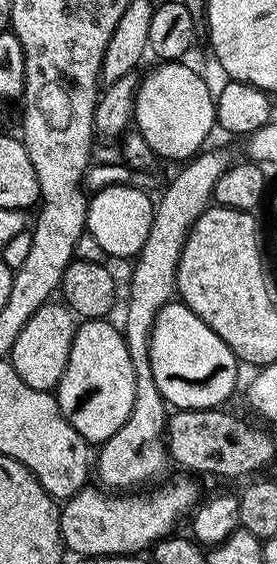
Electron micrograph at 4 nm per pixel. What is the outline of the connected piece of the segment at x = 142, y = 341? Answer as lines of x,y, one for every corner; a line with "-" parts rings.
211,148
198,152
178,167
181,169
166,186
161,201
156,201
151,234
147,234
147,242
143,242
132,261
133,276
127,287
129,309
125,312
123,335
127,342
127,354
131,354
131,366
135,370
135,402
127,422
123,422
123,426
119,426
119,430
115,430
115,434
100,445
98,452
101,453
95,456
95,476
101,479
100,487
113,494
129,494
156,485
162,479
160,476
171,468
169,447
165,445
167,405
159,386
155,386
155,374
151,374
151,334
159,310
174,299
177,267
185,239
205,209
210,207
215,182
219,182
219,177
231,163
231,157
223,149

